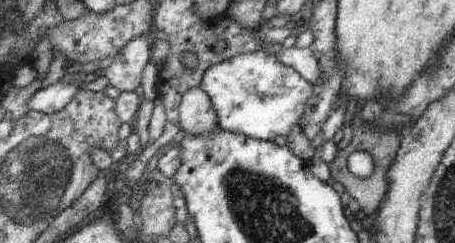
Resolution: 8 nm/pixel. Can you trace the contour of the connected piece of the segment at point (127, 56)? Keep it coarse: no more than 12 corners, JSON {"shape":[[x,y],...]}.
{"shape":[[150,36],[132,39],[104,76],[122,93],[140,93]]}

